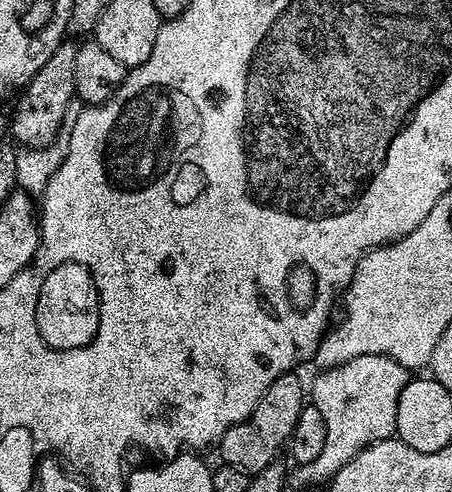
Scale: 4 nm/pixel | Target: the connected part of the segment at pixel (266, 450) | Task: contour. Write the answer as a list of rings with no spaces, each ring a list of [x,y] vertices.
[[[291,373],[276,377],[268,385],[268,389],[260,397],[256,409],[244,421],[232,425],[228,433],[220,440],[222,447],[221,462],[232,469],[240,469],[240,473],[248,476],[255,476],[279,458],[278,450],[287,446],[292,429],[300,417],[304,406],[304,389],[302,383],[297,379],[297,374]]]

